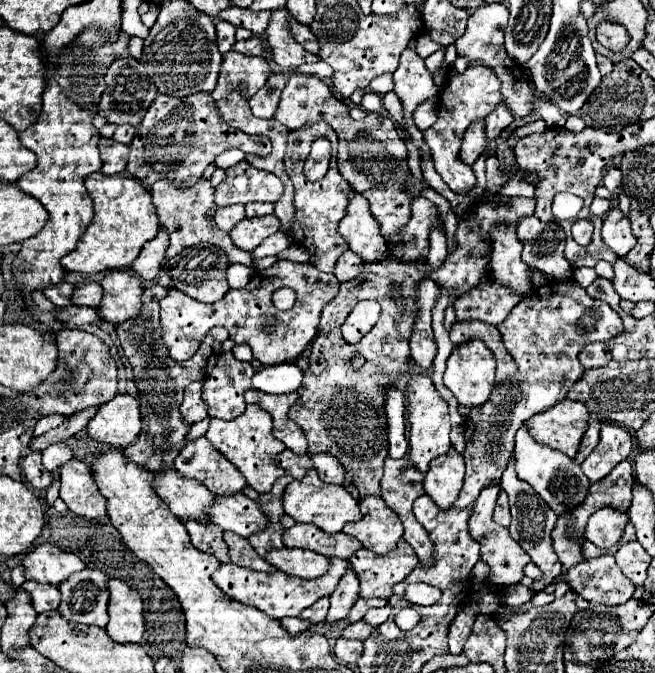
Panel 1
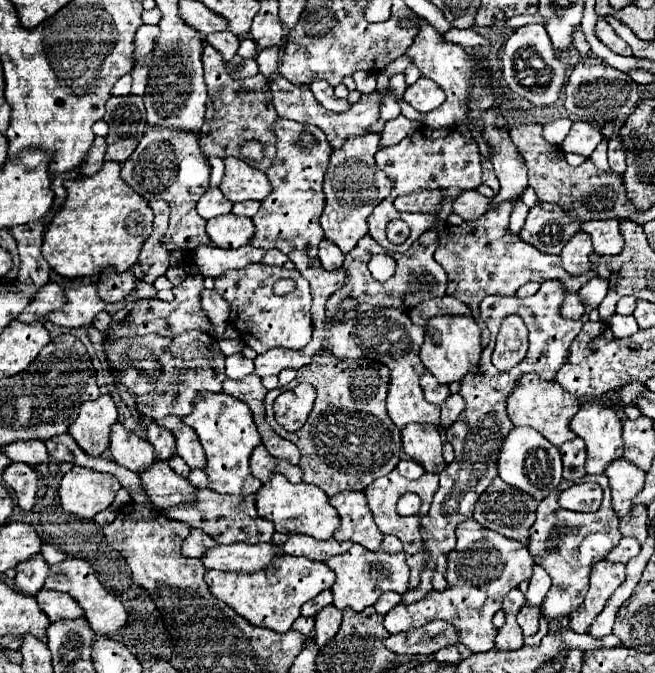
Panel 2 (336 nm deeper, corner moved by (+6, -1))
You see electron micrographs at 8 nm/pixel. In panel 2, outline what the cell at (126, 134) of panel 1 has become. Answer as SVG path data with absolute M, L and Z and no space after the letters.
M106 162L96 176L66 180L64 188L66 200L52 218L42 244L42 256L50 268L64 278L96 276L108 266L118 272L128 270L152 232L152 212L148 202L120 178L120 164Z

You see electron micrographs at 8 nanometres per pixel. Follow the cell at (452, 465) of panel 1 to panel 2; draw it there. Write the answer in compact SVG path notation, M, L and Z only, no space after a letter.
M406 424L402 430L402 446L412 460L420 462L426 472L444 470L442 464L442 440L438 428L430 424Z

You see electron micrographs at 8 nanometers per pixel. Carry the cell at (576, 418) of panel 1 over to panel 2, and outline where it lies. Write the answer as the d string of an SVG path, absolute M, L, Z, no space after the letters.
M524 374L506 400L506 412L514 426L530 426L538 430L554 446L560 446L576 438L574 432L570 432L570 420L574 412L578 412L578 408L580 400L574 394L566 392L556 380L544 380L536 374Z

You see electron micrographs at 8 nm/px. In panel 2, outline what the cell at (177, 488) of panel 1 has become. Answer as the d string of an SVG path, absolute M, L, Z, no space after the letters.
M116 422L110 432L110 452L112 458L132 472L142 472L156 462L154 448L150 448L148 440L138 438L134 432L124 428L124 424Z

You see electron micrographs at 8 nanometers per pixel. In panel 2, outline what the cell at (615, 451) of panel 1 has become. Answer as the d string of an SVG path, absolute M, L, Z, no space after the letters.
M604 400L582 402L576 416L570 420L570 430L586 442L586 452L588 452L586 472L588 474L602 474L606 470L606 466L612 460L620 458L624 452L624 448L622 448L622 420L620 420L618 412L612 406L608 406Z

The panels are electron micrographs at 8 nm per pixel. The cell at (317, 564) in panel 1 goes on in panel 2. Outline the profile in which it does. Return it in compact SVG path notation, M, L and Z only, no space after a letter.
M272 542L216 546L202 556L202 564L208 570L214 568L226 572L258 572L258 568L266 568L266 564L272 562L276 548L280 546Z

